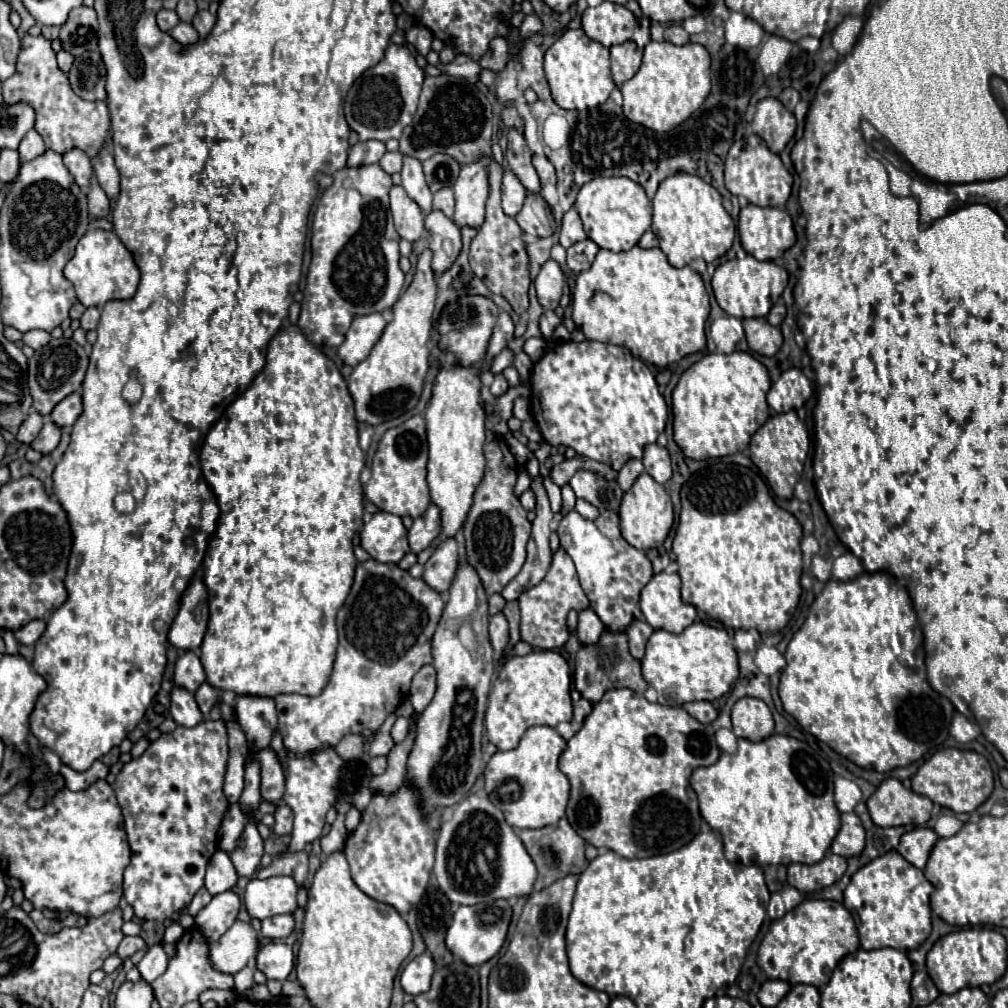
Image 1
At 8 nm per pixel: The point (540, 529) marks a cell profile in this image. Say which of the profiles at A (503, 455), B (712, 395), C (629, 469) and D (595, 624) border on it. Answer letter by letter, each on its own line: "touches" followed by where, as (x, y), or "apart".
A: touches (524, 561)
B: apart
C: apart
D: apart

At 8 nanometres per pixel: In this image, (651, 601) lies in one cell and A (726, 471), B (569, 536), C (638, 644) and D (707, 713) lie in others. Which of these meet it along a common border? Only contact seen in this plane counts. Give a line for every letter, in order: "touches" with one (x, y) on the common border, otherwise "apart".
A: touches (682, 597)
B: touches (639, 596)
C: touches (648, 623)
D: apart

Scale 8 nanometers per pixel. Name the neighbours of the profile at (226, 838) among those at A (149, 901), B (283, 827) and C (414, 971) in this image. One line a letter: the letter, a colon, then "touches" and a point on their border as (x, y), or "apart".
A: touches (220, 825)
B: apart
C: apart

